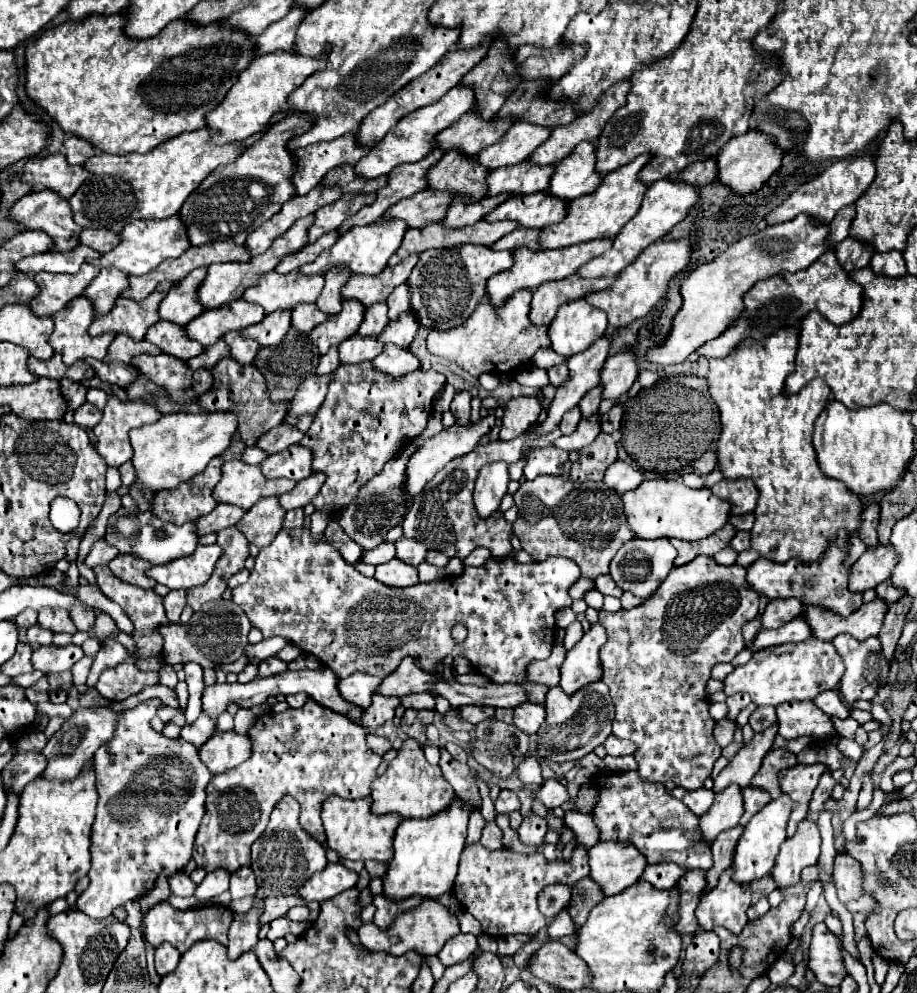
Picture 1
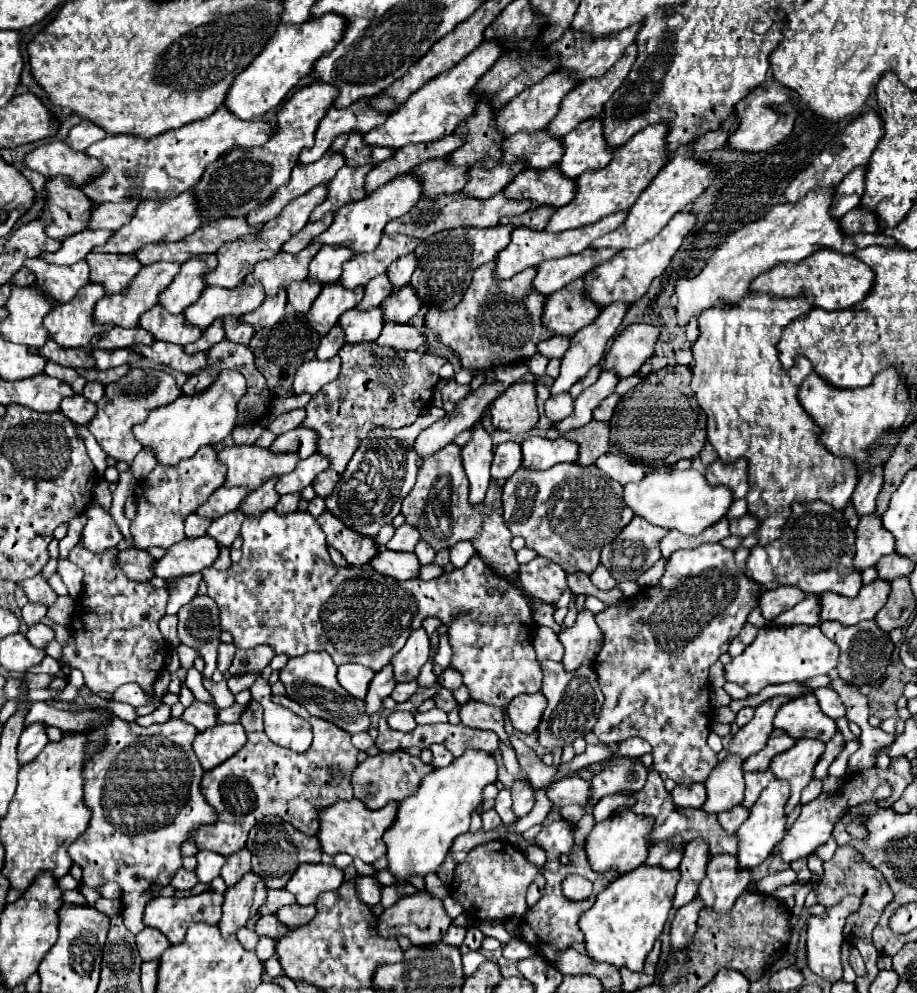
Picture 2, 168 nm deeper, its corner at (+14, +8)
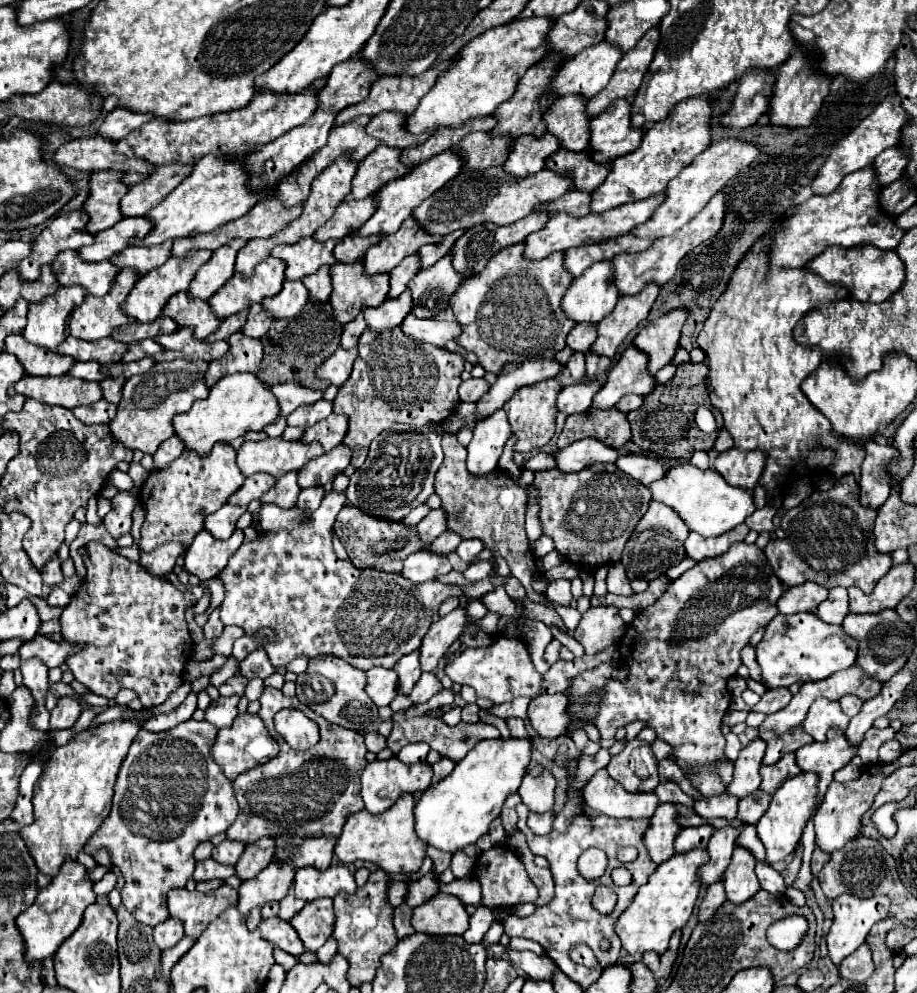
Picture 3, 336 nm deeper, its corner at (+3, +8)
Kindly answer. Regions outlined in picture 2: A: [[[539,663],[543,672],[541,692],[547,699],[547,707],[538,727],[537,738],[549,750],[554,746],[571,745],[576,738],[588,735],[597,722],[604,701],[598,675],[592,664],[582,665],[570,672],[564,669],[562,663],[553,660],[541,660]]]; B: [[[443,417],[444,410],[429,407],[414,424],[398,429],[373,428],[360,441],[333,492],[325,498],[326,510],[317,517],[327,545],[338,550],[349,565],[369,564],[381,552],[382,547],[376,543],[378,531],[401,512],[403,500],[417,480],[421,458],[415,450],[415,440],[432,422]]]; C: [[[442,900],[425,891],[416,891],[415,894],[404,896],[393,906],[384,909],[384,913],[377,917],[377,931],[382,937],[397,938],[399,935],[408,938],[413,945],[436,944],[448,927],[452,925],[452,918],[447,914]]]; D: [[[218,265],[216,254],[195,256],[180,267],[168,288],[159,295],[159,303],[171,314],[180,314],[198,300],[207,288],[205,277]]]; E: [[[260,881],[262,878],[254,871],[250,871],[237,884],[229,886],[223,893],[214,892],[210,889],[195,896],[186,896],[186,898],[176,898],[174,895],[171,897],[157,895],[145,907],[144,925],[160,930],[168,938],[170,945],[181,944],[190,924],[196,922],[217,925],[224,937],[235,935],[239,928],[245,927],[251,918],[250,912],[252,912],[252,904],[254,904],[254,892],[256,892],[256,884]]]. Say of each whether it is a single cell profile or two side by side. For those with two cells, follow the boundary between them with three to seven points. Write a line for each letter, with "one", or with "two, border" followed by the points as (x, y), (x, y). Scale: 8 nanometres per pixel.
A: one
B: two, border (326, 510), (359, 533), (376, 537)
C: one
D: one
E: two, border (223, 893), (221, 915), (217, 924)

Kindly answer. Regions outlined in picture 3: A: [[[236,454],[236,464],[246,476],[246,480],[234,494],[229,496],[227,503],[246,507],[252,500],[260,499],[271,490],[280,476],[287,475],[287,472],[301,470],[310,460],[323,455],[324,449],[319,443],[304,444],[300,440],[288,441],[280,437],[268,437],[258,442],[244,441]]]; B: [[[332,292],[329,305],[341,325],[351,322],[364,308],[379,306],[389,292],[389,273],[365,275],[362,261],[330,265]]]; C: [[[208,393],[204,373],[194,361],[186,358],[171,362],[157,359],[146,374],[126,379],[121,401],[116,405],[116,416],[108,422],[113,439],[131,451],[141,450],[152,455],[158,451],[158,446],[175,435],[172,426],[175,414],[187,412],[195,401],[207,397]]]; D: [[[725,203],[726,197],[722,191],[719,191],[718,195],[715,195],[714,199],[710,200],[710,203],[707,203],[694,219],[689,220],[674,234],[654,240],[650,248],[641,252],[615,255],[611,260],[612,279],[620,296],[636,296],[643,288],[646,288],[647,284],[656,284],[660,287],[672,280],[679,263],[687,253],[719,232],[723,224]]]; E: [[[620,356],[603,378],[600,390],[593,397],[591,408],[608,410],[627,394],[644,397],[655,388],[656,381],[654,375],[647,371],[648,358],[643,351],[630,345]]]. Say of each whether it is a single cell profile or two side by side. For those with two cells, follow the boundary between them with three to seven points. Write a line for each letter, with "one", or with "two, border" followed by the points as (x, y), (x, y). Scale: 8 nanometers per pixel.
A: two, border (246, 478), (260, 472), (276, 478)
B: one
C: one
D: one
E: one

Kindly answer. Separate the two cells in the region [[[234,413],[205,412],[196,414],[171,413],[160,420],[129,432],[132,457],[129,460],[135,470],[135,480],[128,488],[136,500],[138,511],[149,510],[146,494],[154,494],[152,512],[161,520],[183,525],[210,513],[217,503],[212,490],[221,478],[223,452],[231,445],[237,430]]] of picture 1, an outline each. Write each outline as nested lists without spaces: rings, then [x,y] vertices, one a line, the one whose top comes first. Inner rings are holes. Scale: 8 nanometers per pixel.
[[[205,412],[196,414],[171,413],[160,420],[129,432],[132,457],[129,460],[135,470],[135,480],[128,488],[129,495],[136,500],[138,511],[149,510],[146,494],[171,491],[182,482],[197,476],[215,456],[221,456],[231,445],[237,430],[234,413]]]
[[[215,456],[203,472],[191,480],[180,483],[171,491],[157,492],[151,511],[161,520],[177,525],[194,522],[199,516],[210,513],[217,506],[212,490],[221,478],[224,462],[221,456]]]

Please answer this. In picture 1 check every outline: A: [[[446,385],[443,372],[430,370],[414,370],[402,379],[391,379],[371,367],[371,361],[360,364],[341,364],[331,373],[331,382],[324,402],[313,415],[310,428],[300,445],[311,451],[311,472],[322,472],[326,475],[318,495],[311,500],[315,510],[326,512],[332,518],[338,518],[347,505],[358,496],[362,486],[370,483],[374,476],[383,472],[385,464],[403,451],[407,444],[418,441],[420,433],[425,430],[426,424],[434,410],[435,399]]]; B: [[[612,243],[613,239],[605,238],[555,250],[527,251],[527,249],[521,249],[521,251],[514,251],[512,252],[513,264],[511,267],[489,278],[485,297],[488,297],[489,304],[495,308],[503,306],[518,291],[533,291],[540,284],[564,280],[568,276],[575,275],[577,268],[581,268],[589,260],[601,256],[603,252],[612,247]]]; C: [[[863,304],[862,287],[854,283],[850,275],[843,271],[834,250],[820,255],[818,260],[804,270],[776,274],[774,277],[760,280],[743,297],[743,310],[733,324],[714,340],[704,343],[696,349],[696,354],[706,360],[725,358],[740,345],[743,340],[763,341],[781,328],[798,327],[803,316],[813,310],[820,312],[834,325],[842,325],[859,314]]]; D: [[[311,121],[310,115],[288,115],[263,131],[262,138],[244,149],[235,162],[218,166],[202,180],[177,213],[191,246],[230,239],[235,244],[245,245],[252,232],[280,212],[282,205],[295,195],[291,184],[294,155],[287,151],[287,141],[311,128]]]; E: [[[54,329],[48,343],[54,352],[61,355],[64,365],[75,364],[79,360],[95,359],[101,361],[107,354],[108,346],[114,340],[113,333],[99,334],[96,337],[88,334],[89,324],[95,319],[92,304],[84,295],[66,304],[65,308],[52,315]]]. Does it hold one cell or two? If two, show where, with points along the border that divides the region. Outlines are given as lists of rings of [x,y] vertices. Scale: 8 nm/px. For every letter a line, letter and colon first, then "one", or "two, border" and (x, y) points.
A: one
B: one
C: one
D: one
E: one

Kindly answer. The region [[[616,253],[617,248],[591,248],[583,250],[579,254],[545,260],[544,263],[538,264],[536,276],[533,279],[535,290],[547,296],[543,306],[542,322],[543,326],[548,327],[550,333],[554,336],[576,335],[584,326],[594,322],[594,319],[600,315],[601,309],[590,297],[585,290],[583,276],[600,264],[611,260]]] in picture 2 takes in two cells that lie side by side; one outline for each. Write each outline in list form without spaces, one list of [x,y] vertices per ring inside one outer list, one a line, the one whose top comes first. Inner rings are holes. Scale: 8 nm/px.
[[[588,247],[579,254],[545,260],[538,264],[533,287],[544,296],[552,295],[567,287],[573,280],[583,279],[588,272],[611,260],[616,253],[619,253],[617,248]]]
[[[577,279],[547,296],[542,322],[554,336],[572,337],[584,326],[592,324],[600,312],[600,307],[588,297],[584,280]]]

